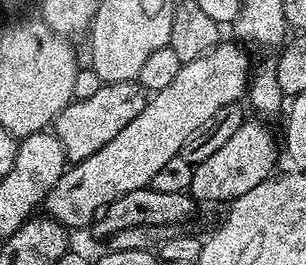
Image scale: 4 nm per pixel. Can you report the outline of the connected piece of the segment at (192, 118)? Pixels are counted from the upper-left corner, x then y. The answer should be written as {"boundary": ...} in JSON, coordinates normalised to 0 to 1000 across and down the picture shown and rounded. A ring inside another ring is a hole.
{"boundary":[[[712,158],[676,204],[595,242],[559,325],[542,325],[536,340],[497,351],[484,366],[467,415],[454,415],[454,445],[428,445],[428,460],[415,460],[415,475],[402,475],[402,491],[389,491],[389,506],[376,506],[376,521],[363,521],[350,551],[310,566],[297,596],[271,596],[235,626],[216,630],[206,672],[180,687],[180,717],[154,732],[141,774],[144,796],[173,826],[190,830],[219,868],[288,864],[304,834],[343,796],[353,770],[402,747],[402,732],[428,732],[428,717],[490,706],[513,645],[552,600],[592,585],[598,536],[611,536],[624,506],[637,506],[667,468],[690,460],[690,445],[703,445],[719,408],[778,389],[804,358],[820,298],[820,242],[814,257],[814,211],[801,200],[810,192],[784,162],[735,162]]]}

